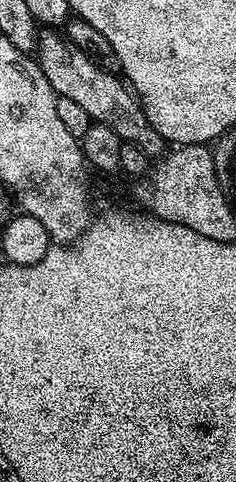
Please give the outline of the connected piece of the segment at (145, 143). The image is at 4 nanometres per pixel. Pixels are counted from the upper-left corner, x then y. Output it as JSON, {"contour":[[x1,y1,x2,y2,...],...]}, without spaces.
{"contour":[[54,29,43,30,38,36,36,58,44,77,48,77,48,85,52,85,59,99,76,101,76,105,80,105,93,122,108,125,108,129,115,131,123,143,144,149,148,156,158,157,167,150,166,140,156,133,156,129,152,129,141,102,132,94,131,88,117,74,104,70,80,53,80,49,76,49,65,34]]}

